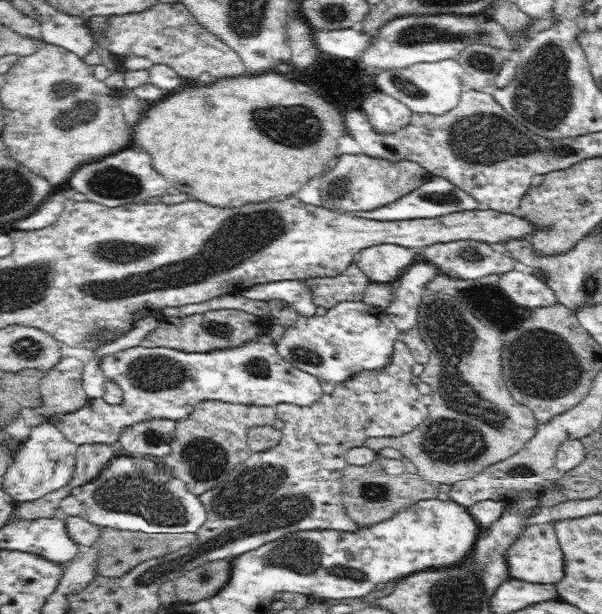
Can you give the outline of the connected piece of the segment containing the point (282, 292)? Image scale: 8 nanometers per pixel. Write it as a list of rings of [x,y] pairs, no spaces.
[[[279,280],[266,284],[254,284],[241,292],[243,297],[268,301],[270,299],[285,300],[291,304],[301,316],[316,316],[316,305],[312,302],[312,289],[302,280]]]

